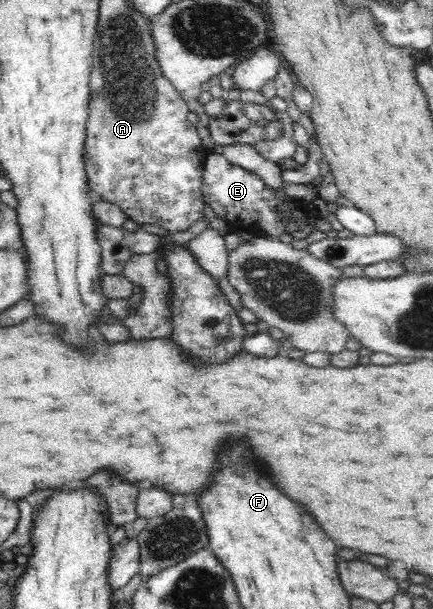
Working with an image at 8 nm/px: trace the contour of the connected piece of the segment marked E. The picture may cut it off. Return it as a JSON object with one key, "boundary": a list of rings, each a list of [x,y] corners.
{"boundary":[[[212,150],[206,154],[203,164],[202,193],[206,205],[213,209],[216,217],[224,219],[233,230],[245,230],[257,237],[263,233],[270,235],[271,238],[283,235],[287,224],[281,221],[279,213],[286,214],[286,207],[291,202],[295,206],[307,206],[307,203],[299,203],[288,198],[284,182],[281,182],[280,188],[276,191],[254,173],[245,170],[239,164],[231,164],[227,156]]]}

